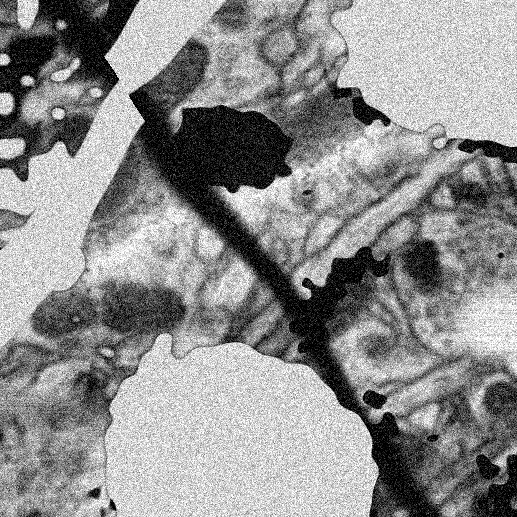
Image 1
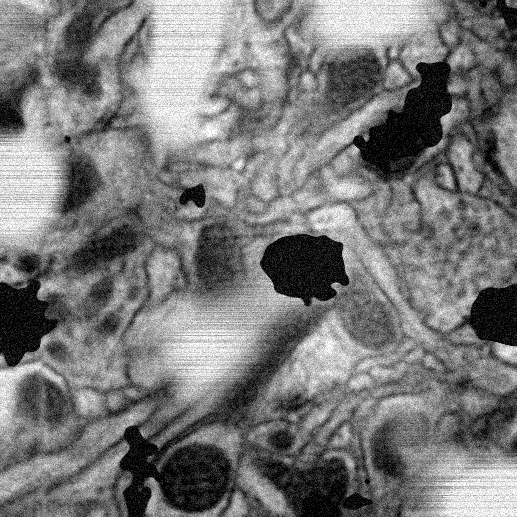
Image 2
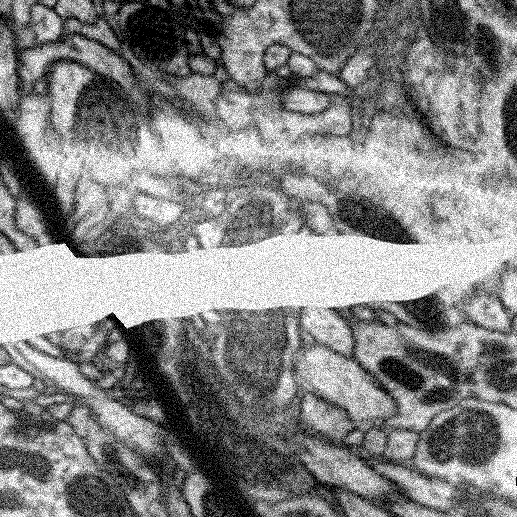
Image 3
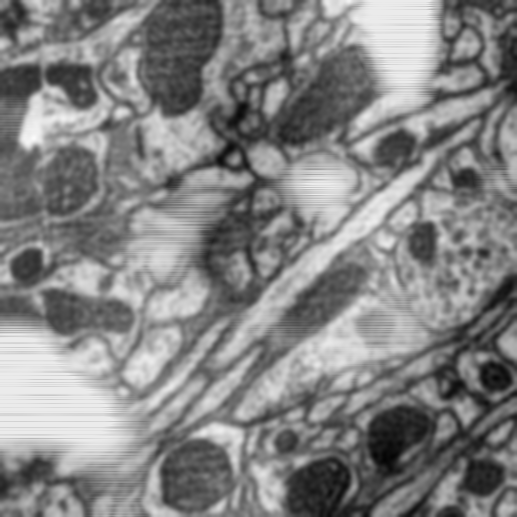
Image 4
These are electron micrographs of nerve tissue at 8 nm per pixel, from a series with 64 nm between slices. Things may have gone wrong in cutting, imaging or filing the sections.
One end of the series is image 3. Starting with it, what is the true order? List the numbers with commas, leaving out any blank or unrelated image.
3, 2, 4, 1

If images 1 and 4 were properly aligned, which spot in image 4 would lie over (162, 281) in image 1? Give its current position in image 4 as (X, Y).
(109, 288)

